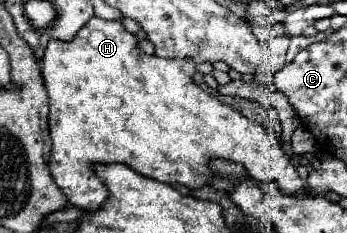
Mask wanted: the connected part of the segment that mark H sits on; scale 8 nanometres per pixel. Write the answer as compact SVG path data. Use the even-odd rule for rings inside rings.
M93 17L73 41L49 41L43 57L43 79L51 109L49 129L53 139L49 167L69 205L83 211L97 211L107 201L109 193L95 175L95 165L99 163L125 163L149 179L201 189L215 177L209 163L213 159L223 159L241 165L255 181L273 183L279 189L305 189L305 183L299 179L291 159L283 153L275 133L207 95L191 81L193 73L195 63L189 59L161 59L157 55L143 55L137 47L137 37L125 31L119 21Z

